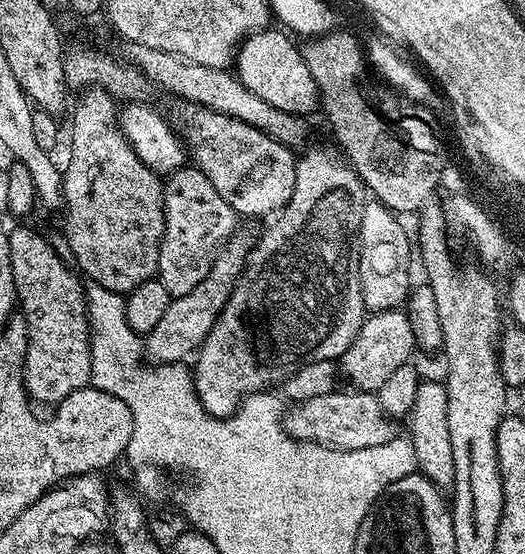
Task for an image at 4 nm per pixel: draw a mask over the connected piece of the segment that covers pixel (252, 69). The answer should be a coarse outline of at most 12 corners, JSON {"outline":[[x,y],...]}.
{"outline":[[285,30],[236,52],[244,89],[289,115],[320,107],[316,81]]}

